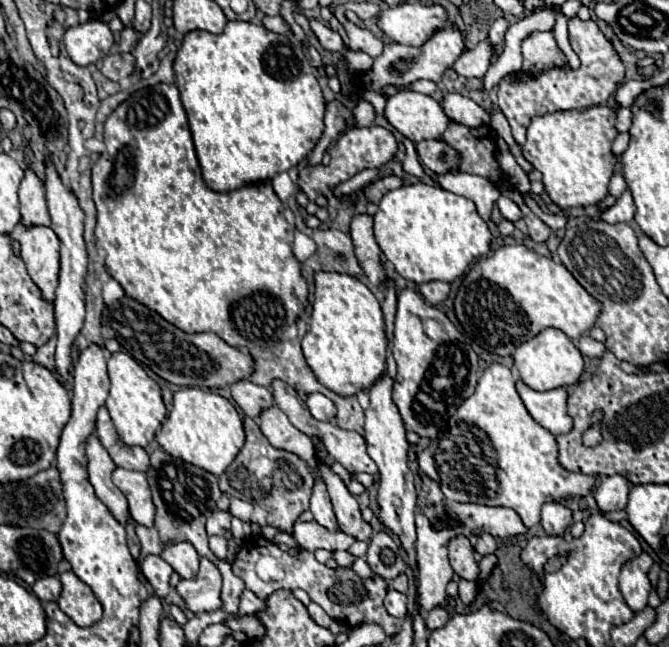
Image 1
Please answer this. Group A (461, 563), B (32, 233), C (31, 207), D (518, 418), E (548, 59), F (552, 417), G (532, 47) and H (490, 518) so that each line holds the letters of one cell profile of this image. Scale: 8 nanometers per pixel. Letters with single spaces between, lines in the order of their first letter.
A
B
C
D
E G
F
H

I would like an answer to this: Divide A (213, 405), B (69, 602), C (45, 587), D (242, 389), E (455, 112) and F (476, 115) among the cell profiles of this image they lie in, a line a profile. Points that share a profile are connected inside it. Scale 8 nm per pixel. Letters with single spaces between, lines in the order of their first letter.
A
B
C
D
E F

